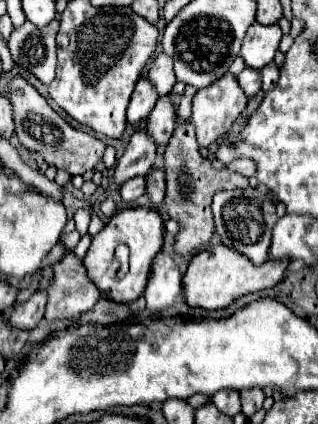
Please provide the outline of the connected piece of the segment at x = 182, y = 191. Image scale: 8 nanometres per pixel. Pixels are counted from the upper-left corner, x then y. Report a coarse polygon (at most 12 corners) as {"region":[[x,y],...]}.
{"region":[[180,120],[164,152],[166,210],[180,224],[174,252],[190,256],[214,234],[216,190],[248,178],[200,154]]}

